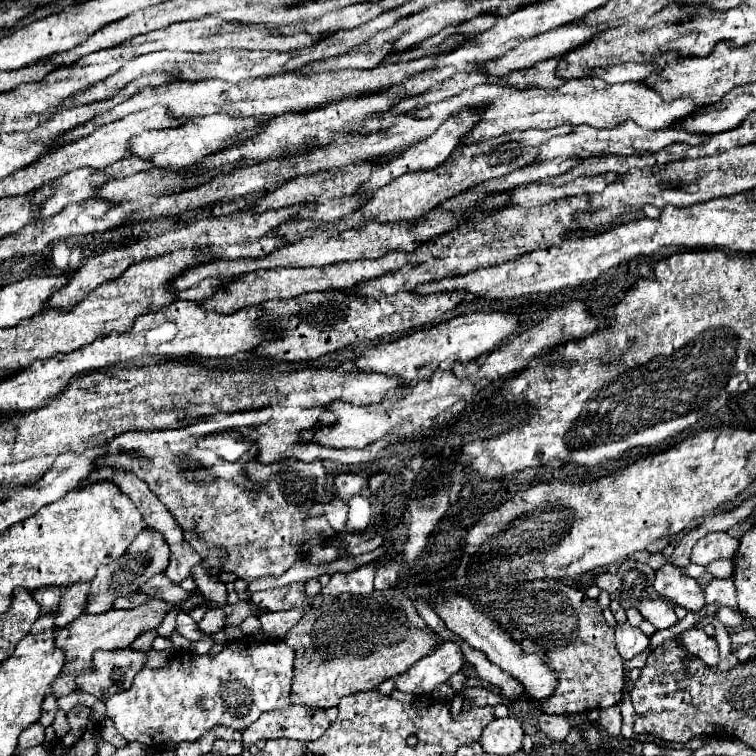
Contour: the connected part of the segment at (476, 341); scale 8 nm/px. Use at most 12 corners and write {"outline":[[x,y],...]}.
{"outline":[[469,313],[379,343],[351,371],[419,381],[469,363],[517,329]]}

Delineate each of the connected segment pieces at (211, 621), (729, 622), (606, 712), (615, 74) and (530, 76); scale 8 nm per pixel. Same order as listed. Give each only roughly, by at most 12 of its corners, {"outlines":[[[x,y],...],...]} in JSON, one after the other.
{"outlines":[[[209,609],[198,623],[204,633],[221,631],[225,613]],[[719,609],[717,617],[727,629],[737,629],[743,615],[735,609]],[[619,707],[599,709],[597,727],[615,737],[621,729]],[[622,63],[595,69],[592,77],[607,83],[641,81],[653,63]],[[549,59],[507,77],[509,85],[557,88],[559,60]]]}

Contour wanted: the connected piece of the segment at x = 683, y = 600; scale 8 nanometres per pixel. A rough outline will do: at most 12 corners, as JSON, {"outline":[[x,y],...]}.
{"outline":[[667,561],[655,571],[655,591],[675,605],[699,611],[701,585]]}

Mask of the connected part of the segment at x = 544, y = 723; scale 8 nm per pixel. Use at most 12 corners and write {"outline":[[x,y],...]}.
{"outline":[[541,715],[539,729],[553,741],[571,731],[571,715]]}

